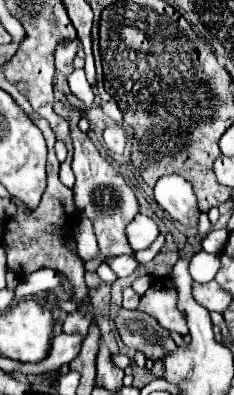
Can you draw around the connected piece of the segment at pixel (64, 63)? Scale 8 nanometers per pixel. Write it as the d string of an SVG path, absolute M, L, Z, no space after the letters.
M79 39L59 44L55 51L55 67L58 73L68 77L72 73L72 59L76 56Z

